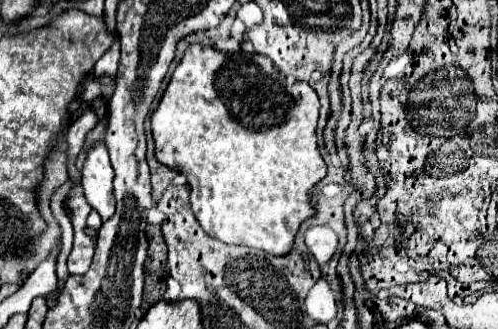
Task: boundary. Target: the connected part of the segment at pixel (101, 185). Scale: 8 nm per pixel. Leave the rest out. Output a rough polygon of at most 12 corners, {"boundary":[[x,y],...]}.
{"boundary":[[103,140],[87,150],[85,198],[105,222],[115,212],[113,166]]}

